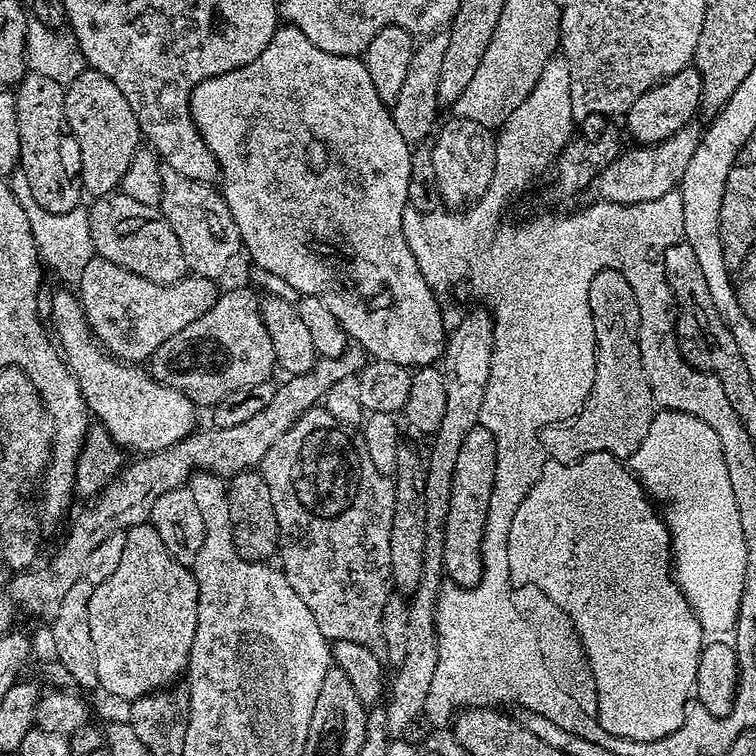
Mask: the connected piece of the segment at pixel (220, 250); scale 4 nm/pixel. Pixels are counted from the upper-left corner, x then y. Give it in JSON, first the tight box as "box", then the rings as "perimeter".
{"box":[159,167,242,278],"perimeter":[[[165,167],[163,173],[159,211],[164,220],[170,222],[170,230],[178,234],[178,246],[182,246],[189,273],[193,276],[220,278],[224,267],[242,248],[238,226],[234,226],[234,218],[223,195],[217,189],[215,192],[215,187],[182,178],[182,174],[170,167]]]}

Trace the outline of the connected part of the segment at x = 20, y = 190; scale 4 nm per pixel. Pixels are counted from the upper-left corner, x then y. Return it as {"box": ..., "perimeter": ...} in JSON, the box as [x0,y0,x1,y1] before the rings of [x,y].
{"box":[10,170,94,285],"perimeter":[[[19,170],[11,173],[10,183],[12,192],[18,198],[22,210],[26,210],[26,218],[30,222],[30,230],[34,234],[36,249],[39,250],[41,261],[46,265],[47,271],[49,268],[58,279],[75,285],[79,281],[82,270],[86,270],[86,262],[90,262],[94,258],[87,211],[80,206],[71,208],[69,212],[62,214],[42,210],[42,206],[38,206],[38,202],[34,202],[24,173]]]}

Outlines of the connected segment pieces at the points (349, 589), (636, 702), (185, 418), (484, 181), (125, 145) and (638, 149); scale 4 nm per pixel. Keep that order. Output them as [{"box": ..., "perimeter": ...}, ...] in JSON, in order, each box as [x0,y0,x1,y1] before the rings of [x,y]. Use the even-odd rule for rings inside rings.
[{"box":[258,418,396,646],"perimeter":[[[301,418],[296,421],[293,428],[286,430],[286,434],[282,434],[282,438],[278,438],[278,442],[274,442],[274,446],[270,446],[266,458],[260,463],[258,469],[260,475],[264,477],[266,486],[270,488],[270,502],[274,502],[274,514],[278,518],[280,527],[278,561],[280,560],[281,565],[279,564],[279,567],[283,571],[286,582],[290,582],[290,586],[294,586],[294,594],[298,594],[298,598],[302,598],[302,602],[306,602],[306,610],[310,610],[310,614],[314,614],[321,632],[329,639],[349,640],[372,646],[380,640],[382,609],[385,608],[388,597],[394,592],[390,562],[390,526],[396,505],[396,485],[385,473],[374,470],[374,462],[370,462],[370,458],[364,455],[361,445],[357,441],[355,444],[344,433],[347,431],[343,427],[320,428],[308,436],[308,422],[307,419]]]},{"box":[507,452,706,742],"perimeter":[[[591,452],[581,456],[575,463],[578,474],[572,475],[574,478],[572,492],[570,496],[566,496],[562,504],[562,528],[558,528],[558,538],[556,538],[558,542],[556,544],[510,544],[507,553],[512,579],[517,586],[533,584],[541,592],[540,596],[545,601],[562,606],[564,610],[573,614],[577,624],[580,624],[584,643],[587,644],[592,656],[592,668],[596,668],[596,684],[600,684],[600,716],[604,716],[604,728],[612,728],[612,732],[624,732],[624,739],[636,739],[638,742],[666,738],[666,734],[674,734],[674,730],[678,730],[684,721],[684,711],[696,687],[700,652],[706,644],[706,633],[686,602],[682,590],[676,585],[675,575],[670,567],[669,548],[672,540],[665,524],[665,517],[660,512],[656,513],[657,505],[646,495],[640,481],[625,467],[621,457],[611,456],[608,452]],[[624,504],[636,504],[636,516],[627,516],[626,513],[620,512]]]},{"box":[52,292,197,454],"perimeter":[[[56,292],[52,296],[52,320],[56,323],[56,334],[54,340],[58,345],[60,355],[68,363],[68,369],[76,376],[78,386],[84,395],[84,403],[93,417],[96,416],[102,427],[110,434],[114,443],[120,445],[121,449],[132,454],[151,454],[162,450],[171,444],[177,444],[179,440],[185,440],[191,436],[196,424],[197,405],[192,399],[183,396],[178,390],[174,390],[165,384],[159,384],[156,379],[143,367],[132,362],[121,362],[108,355],[100,347],[92,331],[88,329],[88,323],[84,321],[84,312],[80,309],[80,303],[75,295],[68,292]]]},{"box":[434,116,496,210],"perimeter":[[[461,116],[451,119],[445,124],[443,121],[434,136],[434,178],[438,184],[441,201],[449,209],[460,210],[463,209],[463,204],[475,205],[484,195],[484,191],[492,185],[496,169],[496,136],[493,129],[478,122],[470,122]]]},{"box":[64,70,142,197],"perimeter":[[[85,70],[64,89],[64,113],[78,142],[80,151],[80,182],[89,197],[115,193],[130,166],[132,156],[141,147],[142,137],[138,118],[130,110],[130,102],[122,98],[122,90],[106,78],[106,74]]]},{"box":[587,123,702,204],"perimeter":[[[695,123],[686,124],[662,142],[632,146],[629,152],[628,149],[621,151],[618,159],[589,182],[587,195],[592,195],[593,201],[605,204],[637,204],[654,202],[654,198],[662,198],[662,194],[677,191],[684,180],[686,166],[690,166],[690,158],[694,158],[694,150],[700,145],[702,132],[696,127]]]}]

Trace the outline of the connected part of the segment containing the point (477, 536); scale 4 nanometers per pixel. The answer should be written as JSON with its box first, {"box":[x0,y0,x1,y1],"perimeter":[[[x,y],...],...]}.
{"box":[444,426,496,586],"perimeter":[[[482,426],[474,427],[466,434],[462,448],[454,462],[452,489],[449,494],[448,513],[444,523],[444,571],[452,575],[457,585],[475,586],[480,581],[480,543],[486,526],[486,510],[490,506],[490,494],[494,490],[496,469],[496,443]]]}

